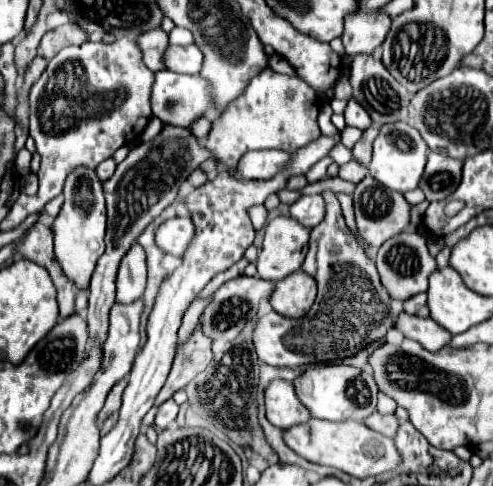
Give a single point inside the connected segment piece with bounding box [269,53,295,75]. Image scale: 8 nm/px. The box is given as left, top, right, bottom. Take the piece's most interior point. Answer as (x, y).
(276, 63)

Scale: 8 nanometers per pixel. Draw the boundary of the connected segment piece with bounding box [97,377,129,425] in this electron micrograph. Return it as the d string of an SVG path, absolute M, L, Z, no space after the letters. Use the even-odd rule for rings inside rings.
M123 377L119 383L115 383L115 387L109 391L109 395L107 395L107 401L105 401L105 407L101 409L101 413L99 413L99 419L97 419L97 423L101 425L113 411L119 411L119 407L121 407L121 395L123 395L123 391L125 391L125 387L127 387L127 383L129 383L129 379L127 377Z

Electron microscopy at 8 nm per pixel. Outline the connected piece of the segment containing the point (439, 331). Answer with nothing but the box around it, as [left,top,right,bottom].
[395,313,453,351]

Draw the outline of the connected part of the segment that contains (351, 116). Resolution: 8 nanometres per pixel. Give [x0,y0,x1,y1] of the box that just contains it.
[345,99,371,131]

